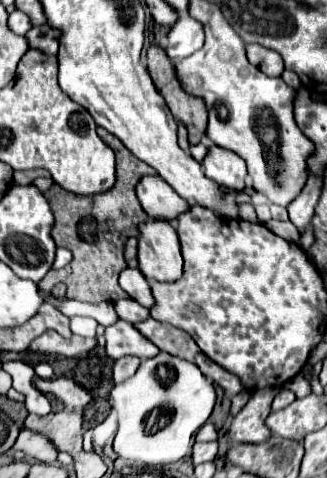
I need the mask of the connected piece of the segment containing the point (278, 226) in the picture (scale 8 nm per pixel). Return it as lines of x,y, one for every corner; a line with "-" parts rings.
270,219
266,223
266,227
272,231
272,233
286,239
287,241
297,243
300,238
300,231
290,221
276,221
276,219

